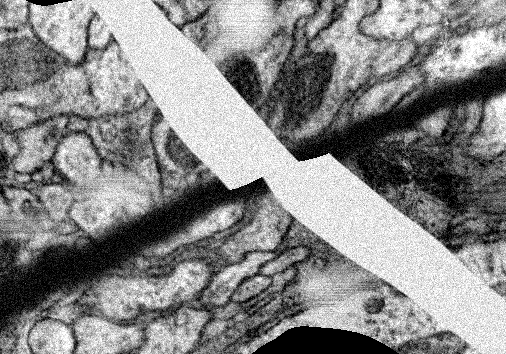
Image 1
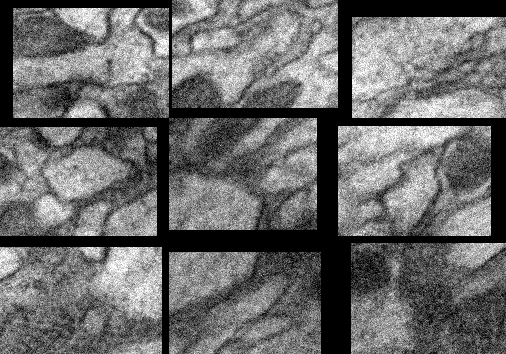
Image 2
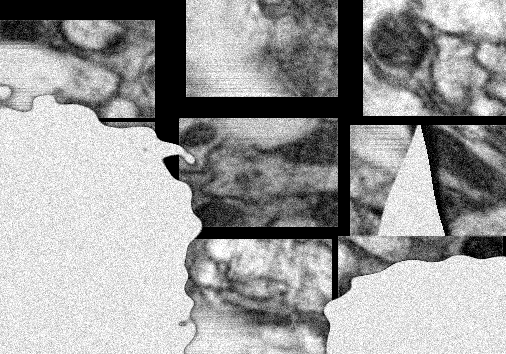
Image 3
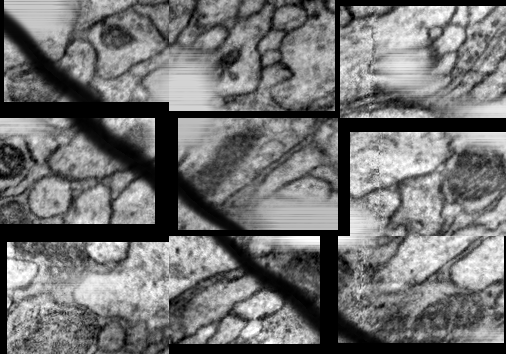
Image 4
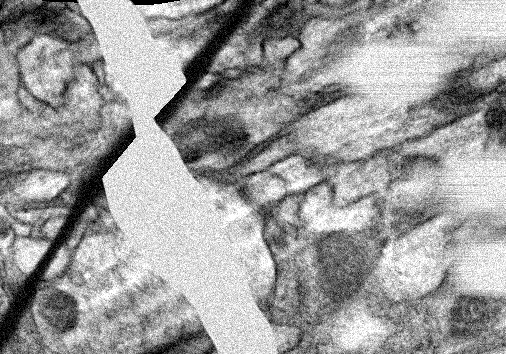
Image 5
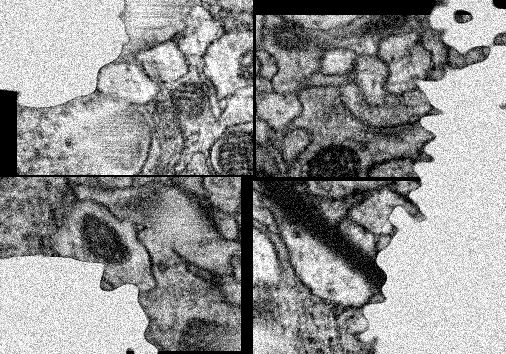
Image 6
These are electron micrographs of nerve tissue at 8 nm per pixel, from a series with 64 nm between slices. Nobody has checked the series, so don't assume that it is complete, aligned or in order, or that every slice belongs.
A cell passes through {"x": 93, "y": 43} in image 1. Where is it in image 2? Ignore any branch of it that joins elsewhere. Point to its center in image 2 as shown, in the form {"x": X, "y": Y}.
{"x": 123, "y": 15}

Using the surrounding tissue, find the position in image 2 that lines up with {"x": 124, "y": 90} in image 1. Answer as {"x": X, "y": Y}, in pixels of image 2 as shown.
{"x": 143, "y": 68}

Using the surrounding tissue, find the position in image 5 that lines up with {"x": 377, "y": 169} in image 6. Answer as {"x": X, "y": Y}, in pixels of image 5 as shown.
{"x": 59, "y": 180}

